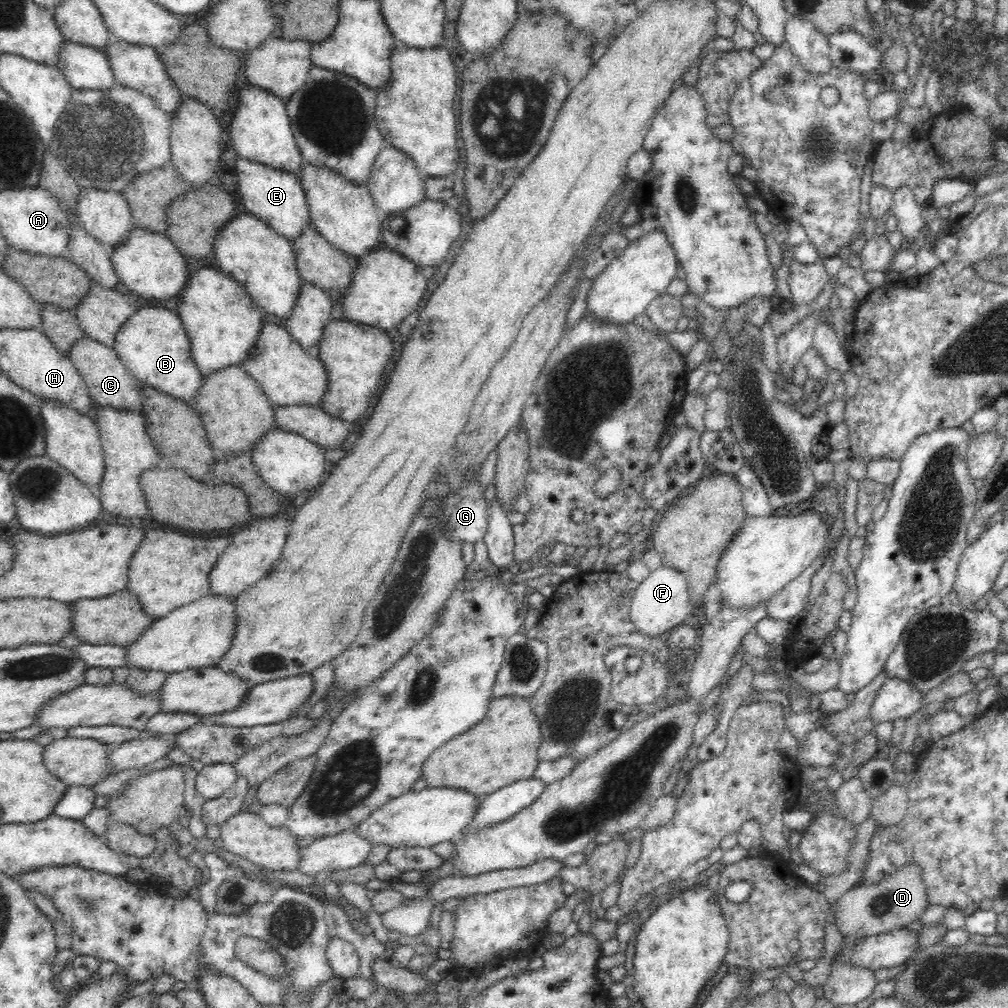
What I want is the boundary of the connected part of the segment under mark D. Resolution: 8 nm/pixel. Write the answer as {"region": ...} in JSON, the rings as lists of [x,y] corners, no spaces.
{"region":[[[916,863],[900,867],[885,879],[877,883],[869,885],[858,884],[854,888],[847,890],[841,897],[836,900],[834,910],[830,915],[834,918],[833,924],[836,929],[845,938],[857,938],[873,936],[890,930],[905,927],[913,922],[929,907],[928,899],[926,899],[926,885],[922,881],[922,871]]]}

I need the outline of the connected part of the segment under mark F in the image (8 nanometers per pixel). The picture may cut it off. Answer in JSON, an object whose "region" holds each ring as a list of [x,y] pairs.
{"region":[[[662,564],[650,571],[649,576],[640,583],[631,602],[630,618],[636,628],[648,636],[665,639],[668,632],[682,624],[692,610],[687,581],[680,571]]]}

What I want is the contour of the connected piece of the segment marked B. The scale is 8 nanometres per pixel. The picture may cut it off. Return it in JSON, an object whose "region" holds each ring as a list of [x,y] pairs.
{"region":[[[140,306],[117,332],[113,349],[142,385],[193,404],[203,376],[191,354],[191,342],[178,313],[162,306]]]}

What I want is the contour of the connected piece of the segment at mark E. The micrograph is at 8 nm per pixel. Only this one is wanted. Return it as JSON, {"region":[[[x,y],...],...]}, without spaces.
{"region":[[[240,156],[235,164],[239,180],[238,190],[243,196],[241,202],[245,206],[244,212],[259,218],[270,226],[271,230],[289,241],[297,239],[302,231],[311,227],[306,193],[298,174],[267,167]]]}

